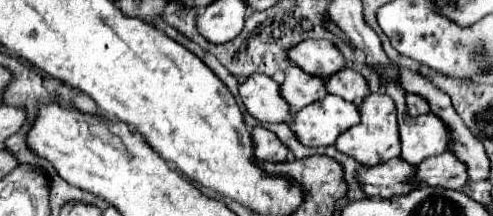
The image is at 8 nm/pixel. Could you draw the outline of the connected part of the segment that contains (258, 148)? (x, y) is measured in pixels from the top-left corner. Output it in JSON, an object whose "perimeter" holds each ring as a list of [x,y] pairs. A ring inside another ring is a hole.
{"perimeter":[[[254,126],[252,130],[252,142],[254,142],[254,156],[258,160],[270,160],[270,162],[284,162],[290,156],[290,150],[274,138],[274,134],[262,126]]]}

